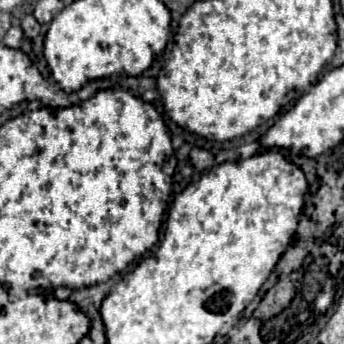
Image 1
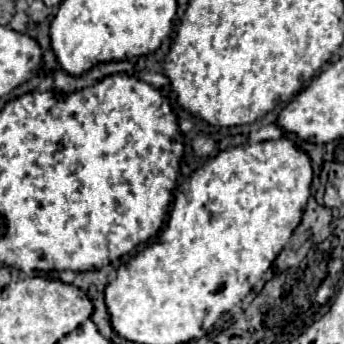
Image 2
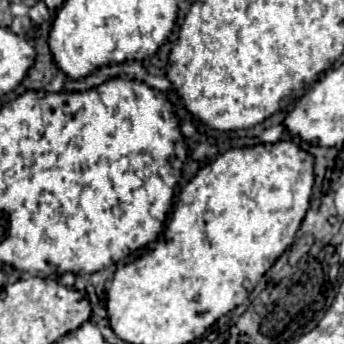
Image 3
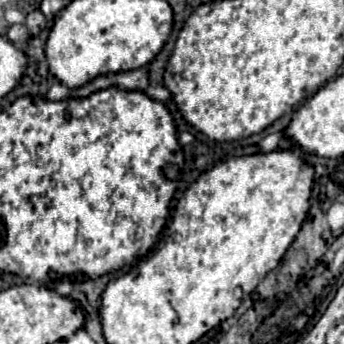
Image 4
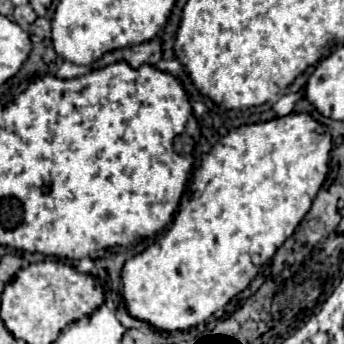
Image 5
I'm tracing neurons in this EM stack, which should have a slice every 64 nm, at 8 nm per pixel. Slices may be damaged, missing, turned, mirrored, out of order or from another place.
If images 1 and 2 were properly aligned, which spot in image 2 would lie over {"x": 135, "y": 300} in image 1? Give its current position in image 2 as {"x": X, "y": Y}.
{"x": 134, "y": 286}

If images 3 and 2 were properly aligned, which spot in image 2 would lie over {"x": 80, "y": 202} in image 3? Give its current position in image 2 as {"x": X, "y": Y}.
{"x": 83, "y": 199}

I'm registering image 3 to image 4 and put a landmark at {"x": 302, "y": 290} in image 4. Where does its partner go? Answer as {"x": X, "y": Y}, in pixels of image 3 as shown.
{"x": 311, "y": 275}

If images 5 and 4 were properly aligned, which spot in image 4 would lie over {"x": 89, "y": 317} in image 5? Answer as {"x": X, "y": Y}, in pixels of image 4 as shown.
{"x": 70, "y": 340}

